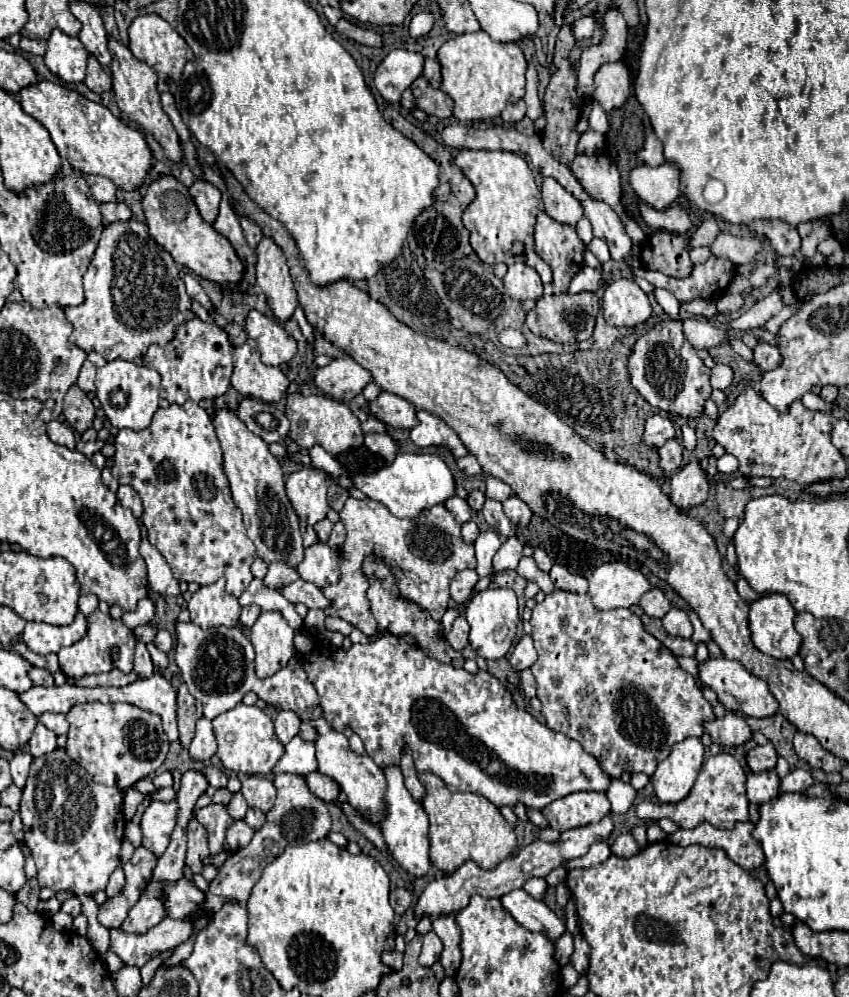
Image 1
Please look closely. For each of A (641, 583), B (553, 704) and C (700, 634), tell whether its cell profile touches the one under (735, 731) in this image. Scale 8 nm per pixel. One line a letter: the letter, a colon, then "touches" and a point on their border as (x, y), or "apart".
A: apart
B: touches (706, 723)
C: apart

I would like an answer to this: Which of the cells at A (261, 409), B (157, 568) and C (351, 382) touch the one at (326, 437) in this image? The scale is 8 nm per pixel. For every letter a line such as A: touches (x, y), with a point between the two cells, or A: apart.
A: touches (289, 424)
B: apart
C: touches (332, 397)

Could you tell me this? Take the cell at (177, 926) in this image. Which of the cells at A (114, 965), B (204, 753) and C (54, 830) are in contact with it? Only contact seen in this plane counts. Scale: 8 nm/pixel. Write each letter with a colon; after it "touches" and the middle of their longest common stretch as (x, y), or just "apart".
A: touches (118, 955)
B: apart
C: touches (110, 938)

